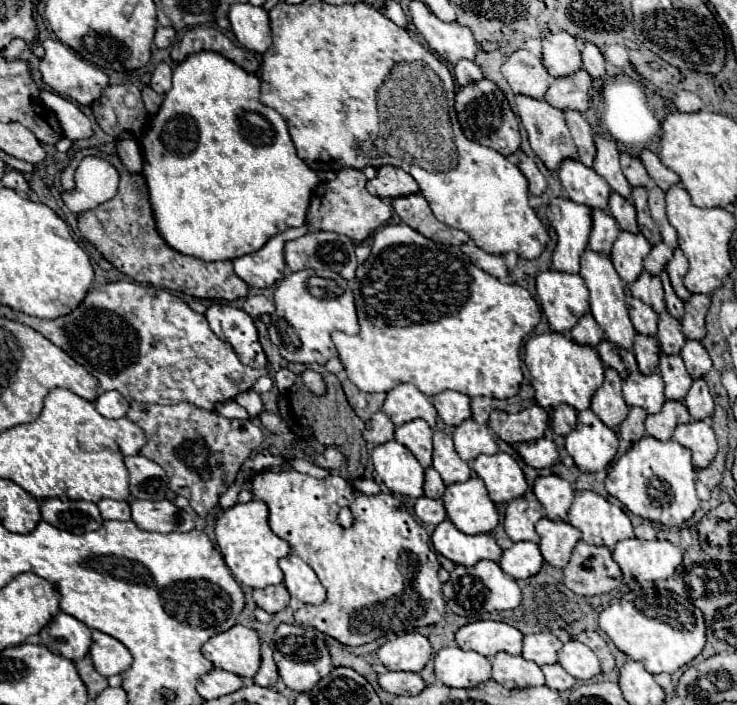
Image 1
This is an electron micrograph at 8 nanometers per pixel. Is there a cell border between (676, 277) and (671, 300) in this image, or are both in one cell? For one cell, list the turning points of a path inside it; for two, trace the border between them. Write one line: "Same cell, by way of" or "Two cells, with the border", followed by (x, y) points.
Two cells, with the border (666, 269), (673, 290), (677, 293), (677, 296), (680, 297), (682, 301), (684, 301)

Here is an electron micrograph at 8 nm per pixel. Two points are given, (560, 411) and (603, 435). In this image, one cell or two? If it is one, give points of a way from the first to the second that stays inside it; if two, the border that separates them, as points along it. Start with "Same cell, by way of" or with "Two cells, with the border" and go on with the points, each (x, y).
Two cells, with the border (565, 437), (567, 436), (567, 434), (569, 434), (569, 432), (571, 432), (571, 430), (574, 428), (574, 425), (577, 423), (578, 411)

